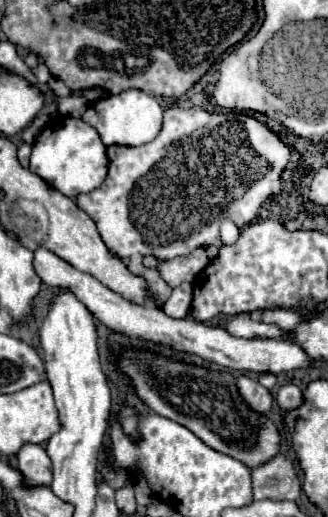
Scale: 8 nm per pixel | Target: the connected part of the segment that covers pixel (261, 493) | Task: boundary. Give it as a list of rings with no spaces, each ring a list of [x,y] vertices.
[[[276,454],[270,462],[252,468],[254,500],[296,500],[302,494],[294,462],[284,454]]]

